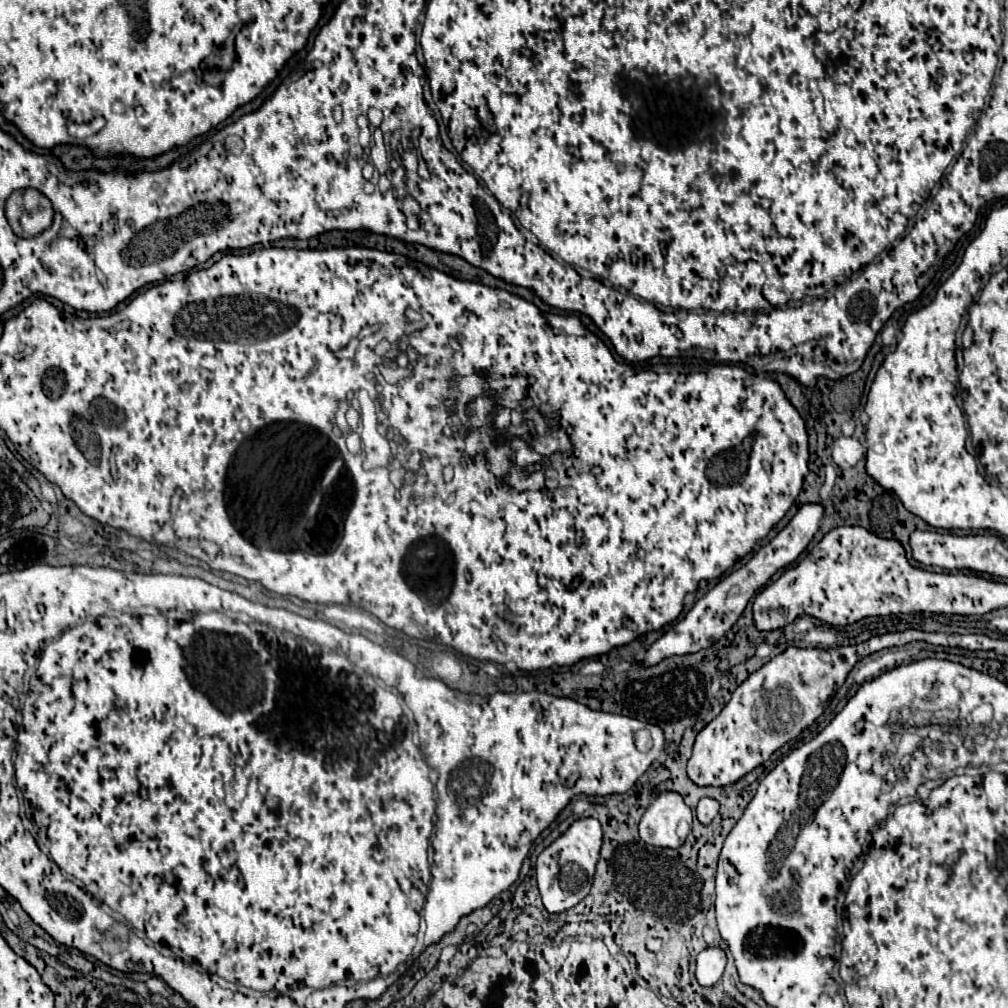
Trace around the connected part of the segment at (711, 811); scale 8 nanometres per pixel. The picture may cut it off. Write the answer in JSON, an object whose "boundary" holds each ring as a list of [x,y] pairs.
{"boundary":[[[701,798],[695,812],[697,812],[697,818],[701,824],[709,824],[719,812],[719,802],[715,798]]]}

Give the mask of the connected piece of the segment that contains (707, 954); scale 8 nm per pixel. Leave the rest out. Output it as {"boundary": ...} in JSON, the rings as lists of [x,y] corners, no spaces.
{"boundary":[[[707,946],[697,956],[697,980],[701,986],[713,986],[721,980],[725,968],[725,952],[717,946]]]}

